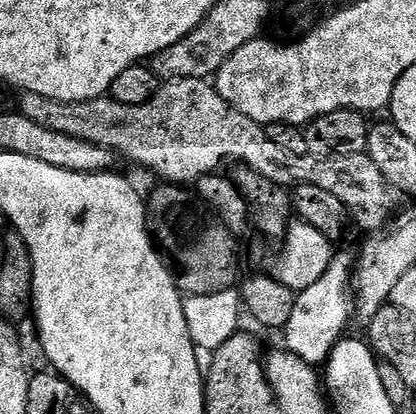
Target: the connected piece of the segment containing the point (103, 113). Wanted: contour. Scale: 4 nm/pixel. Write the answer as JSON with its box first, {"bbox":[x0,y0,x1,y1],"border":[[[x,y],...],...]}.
{"bbox":[19,80,399,225],"border":[[[170,80],[162,83],[155,98],[139,106],[127,106],[111,98],[63,102],[34,92],[21,92],[19,98],[19,111],[31,122],[103,146],[171,184],[192,185],[201,176],[220,173],[224,164],[244,166],[282,186],[310,184],[335,194],[347,206],[354,225],[383,224],[394,211],[393,203],[399,200],[387,178],[379,174],[379,166],[371,162],[368,151],[342,156],[287,154],[267,138],[262,125],[232,108],[209,80]]]}

